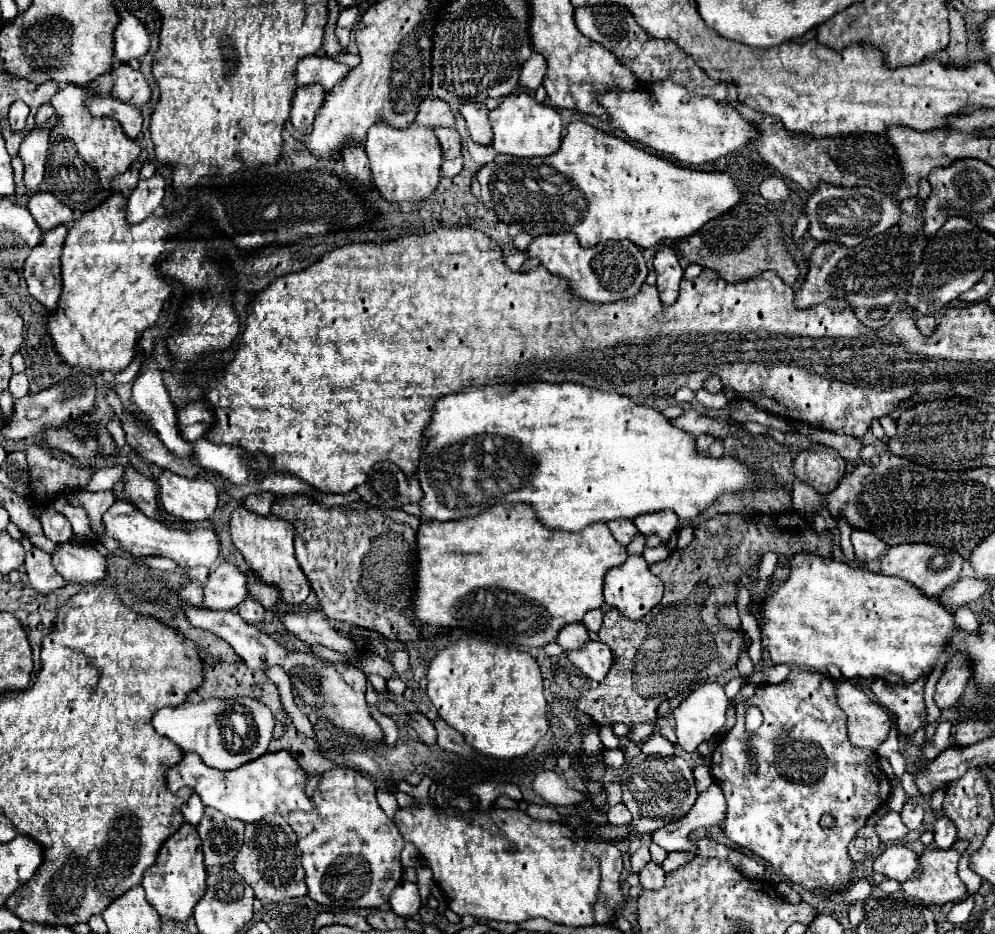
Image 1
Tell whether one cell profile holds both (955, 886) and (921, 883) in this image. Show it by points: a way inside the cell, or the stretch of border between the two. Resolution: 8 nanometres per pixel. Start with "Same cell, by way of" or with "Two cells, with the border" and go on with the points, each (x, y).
Same cell, by way of (938, 895)

